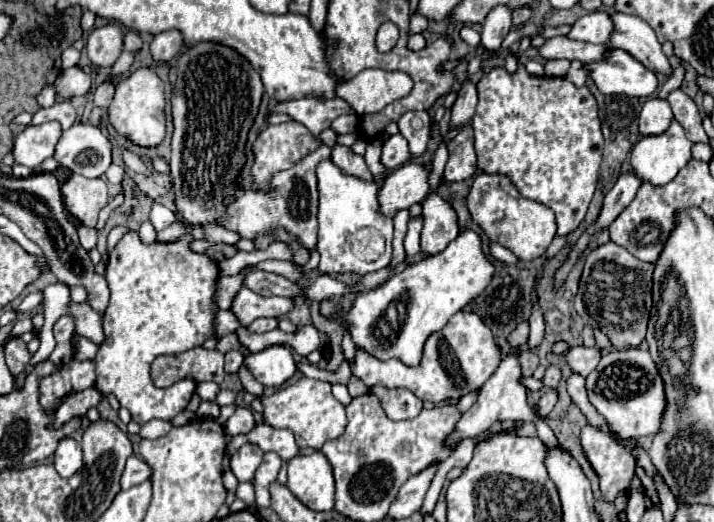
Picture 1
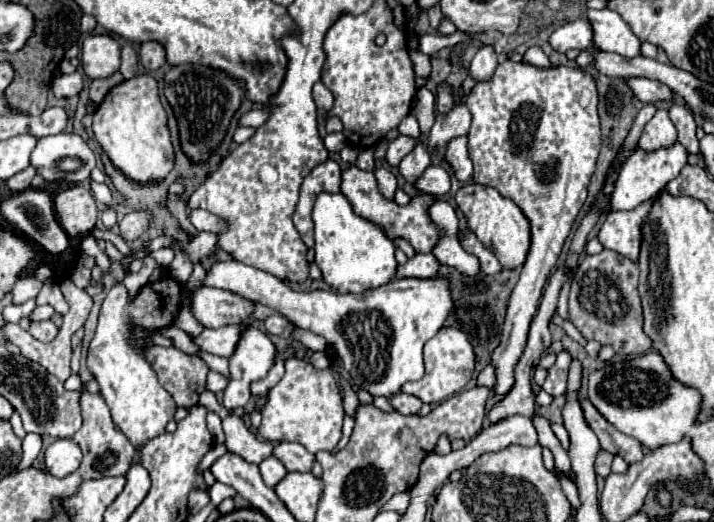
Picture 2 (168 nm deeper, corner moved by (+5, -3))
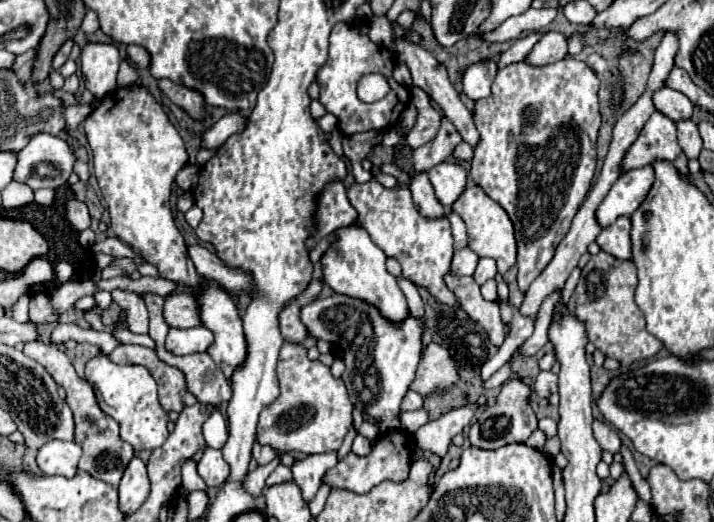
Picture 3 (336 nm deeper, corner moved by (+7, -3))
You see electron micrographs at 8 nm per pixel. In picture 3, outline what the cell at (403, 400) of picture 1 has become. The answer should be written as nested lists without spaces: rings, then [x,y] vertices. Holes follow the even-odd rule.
[[[408,392],[406,396],[404,396],[404,400],[402,400],[402,410],[418,410],[418,408],[422,408],[422,396],[418,394],[418,392]]]

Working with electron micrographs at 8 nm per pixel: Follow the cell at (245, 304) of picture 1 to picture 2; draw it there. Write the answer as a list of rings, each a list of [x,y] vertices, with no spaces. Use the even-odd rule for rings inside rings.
[[[204,286],[190,298],[192,312],[206,328],[222,328],[226,324],[240,324],[254,312],[254,302],[226,292],[222,288]]]

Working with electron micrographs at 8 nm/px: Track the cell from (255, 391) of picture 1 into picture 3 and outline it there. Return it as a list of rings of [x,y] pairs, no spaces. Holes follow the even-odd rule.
[[[258,442],[254,444],[254,450],[252,450],[252,456],[256,458],[256,462],[260,464],[260,466],[264,466],[264,464],[268,464],[274,456],[276,456],[276,452],[270,448],[270,446],[260,446]]]

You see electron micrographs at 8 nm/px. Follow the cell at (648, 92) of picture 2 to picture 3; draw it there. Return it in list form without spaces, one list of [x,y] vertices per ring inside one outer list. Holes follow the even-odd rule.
[[[668,86],[654,92],[654,106],[658,112],[662,112],[664,116],[668,116],[674,122],[692,118],[692,112],[694,112],[694,104],[690,102],[690,98]]]

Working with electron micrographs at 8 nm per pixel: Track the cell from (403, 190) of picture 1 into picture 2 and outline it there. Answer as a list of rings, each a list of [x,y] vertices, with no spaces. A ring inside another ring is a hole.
[[[428,166],[426,172],[414,182],[414,188],[418,192],[424,192],[424,194],[442,196],[450,190],[450,176],[440,166]]]

